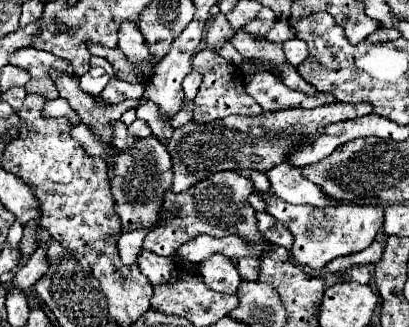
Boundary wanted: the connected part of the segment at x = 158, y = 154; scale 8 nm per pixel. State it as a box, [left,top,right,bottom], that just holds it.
[72,124,174,266]

